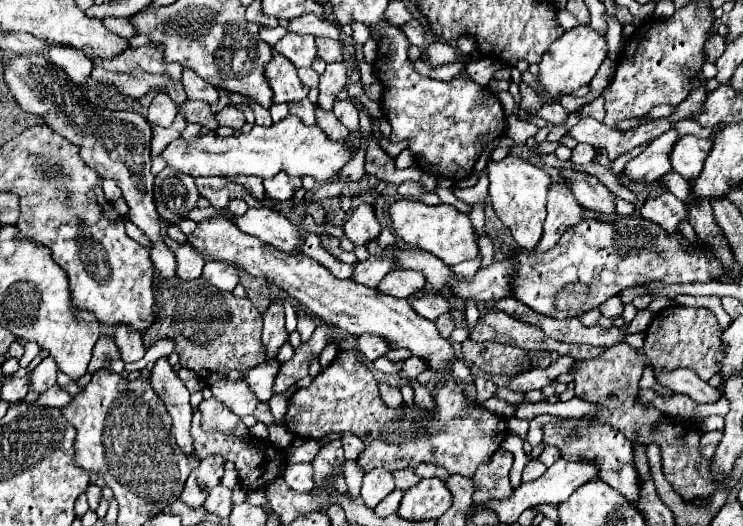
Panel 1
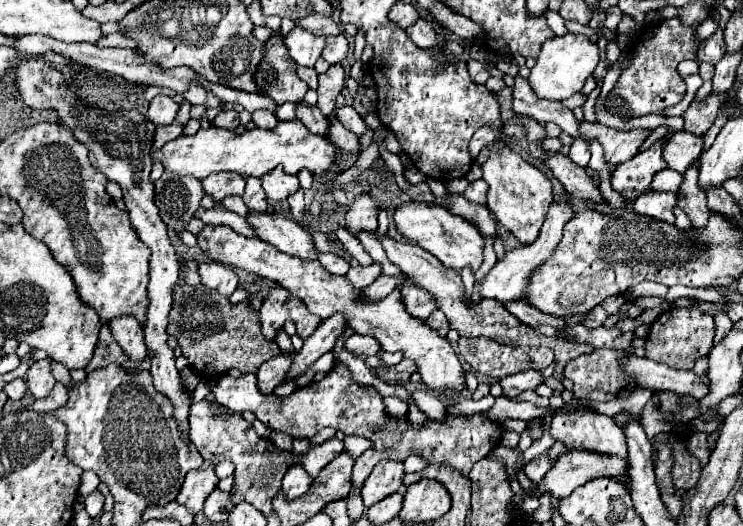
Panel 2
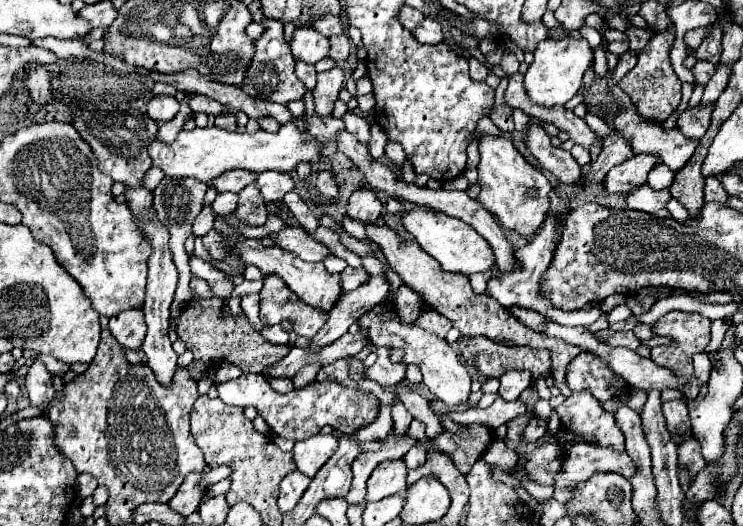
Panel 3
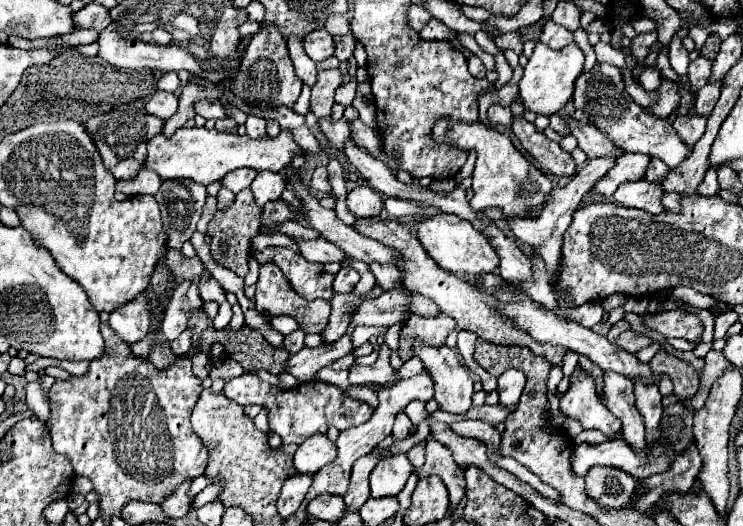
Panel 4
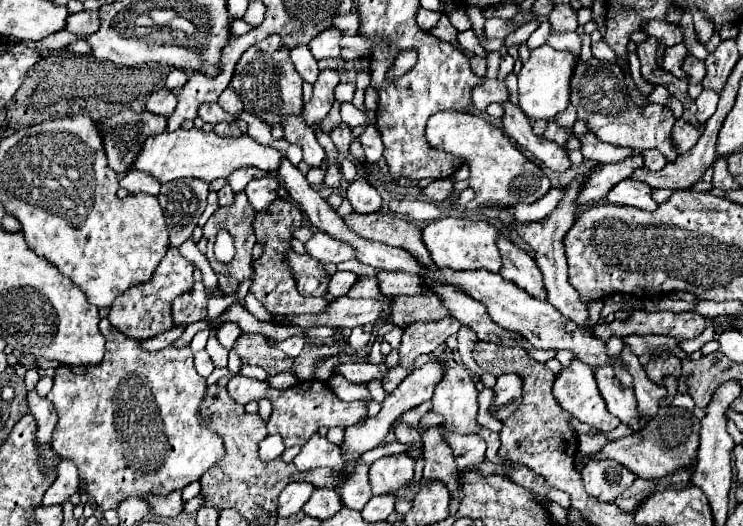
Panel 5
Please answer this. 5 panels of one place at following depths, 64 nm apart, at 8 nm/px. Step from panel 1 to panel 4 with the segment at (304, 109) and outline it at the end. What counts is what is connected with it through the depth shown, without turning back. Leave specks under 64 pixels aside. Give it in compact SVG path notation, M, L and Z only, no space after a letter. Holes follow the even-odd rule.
M330 118L326 120L320 120L320 130L326 134L326 138L340 150L344 152L344 142L346 138L350 138L350 126L348 122L342 118L338 122L332 122Z

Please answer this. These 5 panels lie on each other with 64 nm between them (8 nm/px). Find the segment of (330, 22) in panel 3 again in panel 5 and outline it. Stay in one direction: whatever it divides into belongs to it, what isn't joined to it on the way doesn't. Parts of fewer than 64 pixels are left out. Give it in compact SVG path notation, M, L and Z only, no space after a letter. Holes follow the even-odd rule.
M350 12L350 14L340 14L340 18L336 18L334 28L342 30L348 36L356 36L360 30L360 16L358 12Z

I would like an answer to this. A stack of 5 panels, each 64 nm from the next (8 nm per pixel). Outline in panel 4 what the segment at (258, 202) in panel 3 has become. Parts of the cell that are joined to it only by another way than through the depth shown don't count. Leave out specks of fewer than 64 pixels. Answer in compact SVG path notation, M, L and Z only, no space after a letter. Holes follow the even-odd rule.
M246 188L246 190L242 190L242 192L236 194L236 200L234 200L234 204L230 208L214 214L214 218L210 220L208 230L206 230L206 234L212 238L210 244L220 244L220 240L226 240L228 246L230 246L228 256L222 256L222 252L212 252L212 260L216 264L232 270L240 278L244 278L248 274L250 246L252 246L252 238L260 232L260 214L262 214L262 208L256 206L256 202L252 198L252 192Z

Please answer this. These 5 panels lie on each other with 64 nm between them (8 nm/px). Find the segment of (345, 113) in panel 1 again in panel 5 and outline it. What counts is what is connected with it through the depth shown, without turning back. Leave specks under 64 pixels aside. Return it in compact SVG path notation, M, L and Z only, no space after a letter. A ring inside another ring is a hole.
M366 126L358 140L364 146L366 160L368 162L380 162L380 158L384 154L384 144L382 144L382 138L380 138L380 132L376 130L376 126Z

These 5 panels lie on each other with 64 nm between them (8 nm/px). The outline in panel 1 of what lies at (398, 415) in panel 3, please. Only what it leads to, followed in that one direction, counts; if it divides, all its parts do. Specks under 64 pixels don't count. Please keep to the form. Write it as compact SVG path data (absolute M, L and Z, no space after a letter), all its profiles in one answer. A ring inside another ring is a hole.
M380 382L380 384L378 384L378 388L380 388L380 394L382 394L382 402L384 402L386 406L398 408L398 406L402 406L402 404L404 404L402 394L400 394L400 390L398 390L398 388L390 388L390 386L388 386L388 384L384 384L384 382Z

